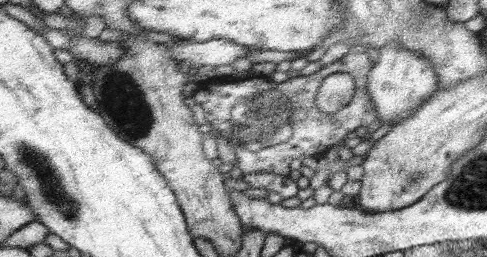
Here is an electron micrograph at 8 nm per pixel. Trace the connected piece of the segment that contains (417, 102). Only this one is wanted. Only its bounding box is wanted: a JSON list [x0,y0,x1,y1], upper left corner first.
[368,42,437,124]

